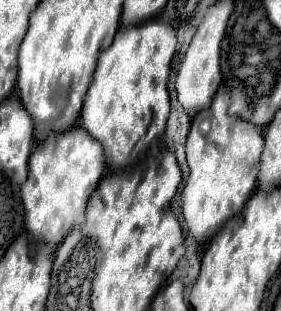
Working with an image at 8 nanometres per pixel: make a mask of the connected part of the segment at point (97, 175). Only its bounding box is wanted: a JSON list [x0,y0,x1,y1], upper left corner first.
[21,126,105,248]

